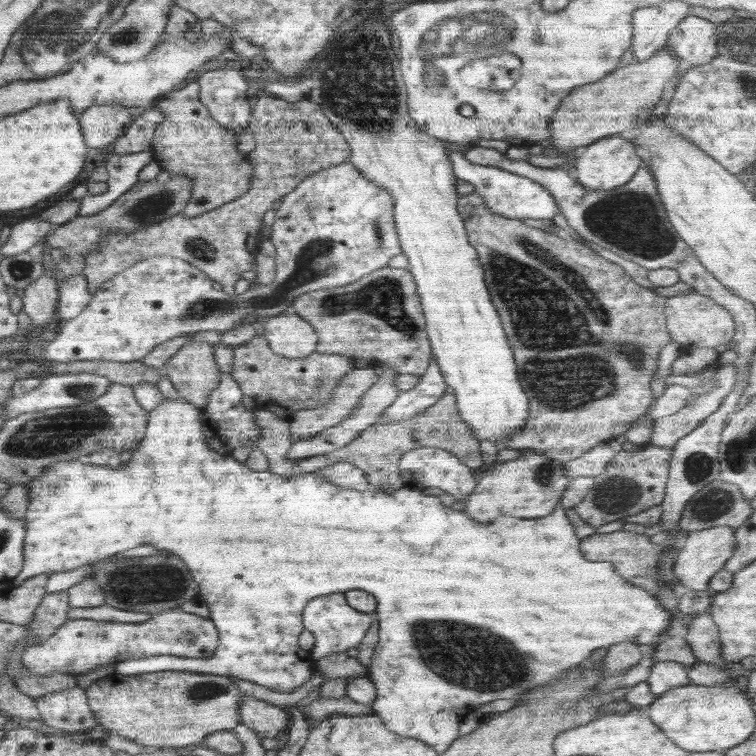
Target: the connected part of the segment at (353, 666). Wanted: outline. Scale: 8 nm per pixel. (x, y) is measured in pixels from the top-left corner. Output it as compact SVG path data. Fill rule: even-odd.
M346 652L331 654L314 662L314 667L326 681L348 676L367 676L368 668L364 668L356 657L349 657Z

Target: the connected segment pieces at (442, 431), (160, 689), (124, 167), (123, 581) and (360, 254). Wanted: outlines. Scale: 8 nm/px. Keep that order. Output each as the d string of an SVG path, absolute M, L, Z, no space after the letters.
M451 386L445 388L444 394L432 405L407 419L374 422L372 426L363 430L358 438L350 441L341 449L329 453L303 458L295 462L300 472L314 473L321 468L333 465L335 462L351 462L367 474L370 486L374 488L399 489L404 486L400 482L399 458L408 451L422 447L436 447L447 450L458 460L471 469L484 468L484 462L479 447L479 440L473 430L463 421L457 398Z
M186 670L151 672L134 676L122 676L115 672L86 687L89 708L97 721L109 733L130 739L151 749L162 747L186 747L203 741L209 734L232 730L239 723L238 708L244 693L234 686L234 679L217 674L200 674Z
M152 151L124 156L113 154L105 166L109 173L107 189L99 195L87 195L81 199L78 218L100 213L101 210L108 208L114 201L128 193L140 180L138 178L140 170L154 161L154 158Z
M152 555L144 558L110 558L106 563L88 564L92 568L90 577L104 594L104 605L120 610L147 612L157 615L180 608L185 602L198 599L200 587L188 572L188 567L177 555Z
M350 162L342 163L338 166L332 166L326 170L314 173L312 176L305 178L301 183L291 192L282 198L275 207L276 222L272 227L272 236L269 238L271 243L276 249L275 258L275 277L270 284L265 286L250 287L242 294L227 293L224 289L214 289L214 280L210 279L207 274L204 274L201 270L194 268L191 264L188 264L181 258L174 258L173 256L153 256L148 257L132 266L129 266L126 270L120 272L107 280L102 284L101 288L95 292L91 298L91 301L87 304L87 307L72 320L67 320L64 327L60 330L59 334L50 341L38 341L38 342L23 342L18 344L18 352L26 354L26 356L34 356L34 361L41 362L74 362L74 361L114 361L114 362L132 362L141 361L153 348L156 348L163 342L170 341L172 338L182 336L183 334L204 332L206 331L227 331L228 329L235 328L236 324L239 324L248 318L248 316L256 316L258 319L268 319L269 317L275 317L286 312L286 308L299 297L300 294L306 294L307 292L314 292L316 290L334 289L339 286L346 286L352 284L357 280L360 280L363 276L380 270L387 266L391 258L394 258L397 254L401 253L401 248L398 242L398 235L396 234L396 223L394 223L394 211L393 211L393 198L391 194L385 189L381 188L379 184L374 184L363 177L360 171L352 165Z

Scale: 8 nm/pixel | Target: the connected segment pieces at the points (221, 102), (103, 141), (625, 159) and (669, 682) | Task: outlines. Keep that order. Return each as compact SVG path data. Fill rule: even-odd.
M225 67L209 70L204 74L202 73L197 79L200 102L204 104L210 117L214 118L218 125L232 129L235 134L248 129L252 107L249 103L249 98L246 96L249 88L248 80L244 78L239 68Z
M122 104L92 106L81 114L81 129L90 149L104 148L114 142L123 135L124 126L132 122L128 108Z
M613 134L601 138L597 142L584 148L582 154L576 161L574 177L588 190L612 190L625 185L643 165L643 158L634 145L633 140L624 139L620 134Z
M674 661L656 663L651 667L651 673L645 681L651 692L660 696L671 688L690 684L687 671L687 667Z

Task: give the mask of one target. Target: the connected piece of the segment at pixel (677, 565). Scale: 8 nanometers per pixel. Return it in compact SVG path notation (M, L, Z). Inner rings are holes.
M718 526L706 530L689 531L680 543L674 563L673 576L678 579L678 585L685 590L709 590L709 582L716 572L724 569L726 562L732 556L735 546L735 530L731 526Z

